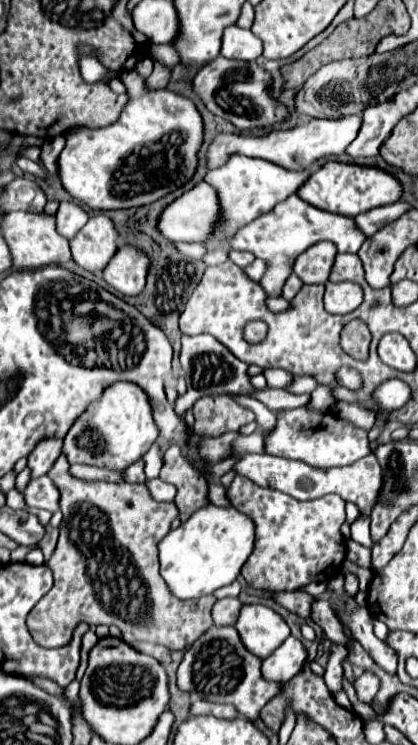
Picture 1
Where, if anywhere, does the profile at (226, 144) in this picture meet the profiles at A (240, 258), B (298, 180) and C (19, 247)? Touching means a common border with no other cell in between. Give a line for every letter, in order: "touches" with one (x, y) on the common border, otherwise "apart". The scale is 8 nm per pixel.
A: apart
B: touches (260, 158)
C: apart

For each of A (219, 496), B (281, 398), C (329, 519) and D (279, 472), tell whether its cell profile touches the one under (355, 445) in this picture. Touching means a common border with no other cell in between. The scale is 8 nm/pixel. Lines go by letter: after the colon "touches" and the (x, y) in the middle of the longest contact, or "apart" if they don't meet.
A: apart
B: touches (286, 409)
C: apart
D: touches (314, 466)

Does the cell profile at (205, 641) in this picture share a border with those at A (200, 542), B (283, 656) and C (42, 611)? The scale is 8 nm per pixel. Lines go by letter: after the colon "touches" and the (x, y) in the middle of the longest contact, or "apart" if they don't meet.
A: apart
B: touches (268, 678)
C: touches (199, 637)

